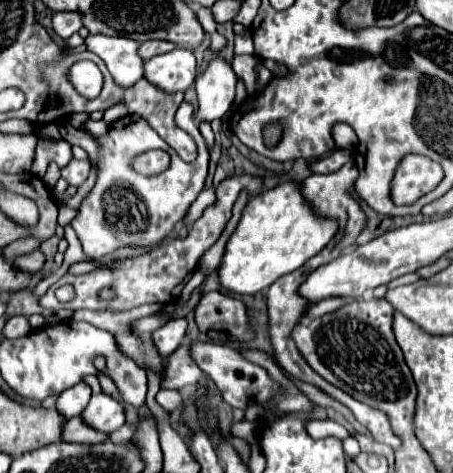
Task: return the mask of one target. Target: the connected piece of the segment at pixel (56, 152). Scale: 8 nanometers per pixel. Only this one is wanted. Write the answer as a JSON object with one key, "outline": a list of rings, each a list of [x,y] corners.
{"outline":[[[61,139],[61,141],[39,141],[31,173],[37,177],[43,177],[49,161],[55,161],[59,165],[59,169],[63,169],[63,167],[67,167],[67,163],[71,159],[73,159],[71,143],[67,143],[65,139]]]}

